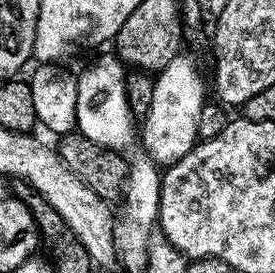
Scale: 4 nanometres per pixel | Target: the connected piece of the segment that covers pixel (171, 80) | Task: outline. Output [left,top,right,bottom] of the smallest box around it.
[140,55,208,167]

